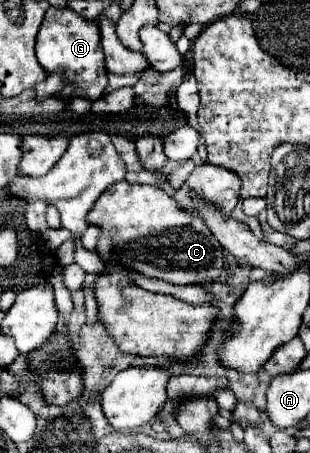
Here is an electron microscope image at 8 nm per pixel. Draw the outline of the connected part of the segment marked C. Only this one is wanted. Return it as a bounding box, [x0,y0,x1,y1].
[89,180,223,286]

